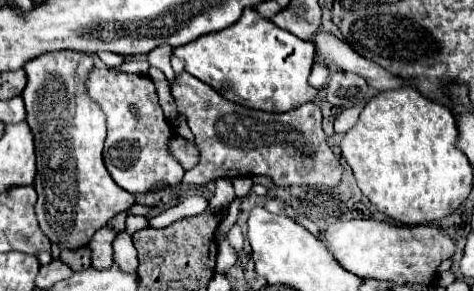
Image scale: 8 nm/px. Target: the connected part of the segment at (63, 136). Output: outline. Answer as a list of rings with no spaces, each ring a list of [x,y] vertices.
[[[76,51],[42,53],[24,63],[28,83],[22,97],[26,103],[26,121],[34,133],[36,167],[38,167],[38,175],[34,179],[34,187],[38,193],[36,217],[46,237],[66,251],[74,251],[88,245],[92,235],[98,229],[102,229],[116,213],[128,211],[134,205],[134,197],[112,181],[102,161],[106,123],[98,103],[94,103],[84,91],[84,79],[90,69],[92,69],[90,55]]]

